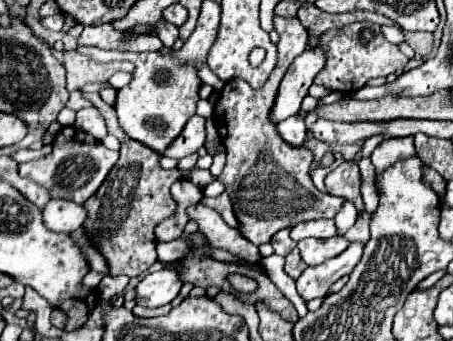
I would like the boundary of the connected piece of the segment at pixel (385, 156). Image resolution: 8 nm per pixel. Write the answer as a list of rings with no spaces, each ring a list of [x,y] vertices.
[[[389,138],[383,140],[371,154],[373,166],[375,166],[375,174],[379,176],[381,172],[385,172],[387,168],[391,168],[397,162],[415,158],[417,152],[413,138]]]

